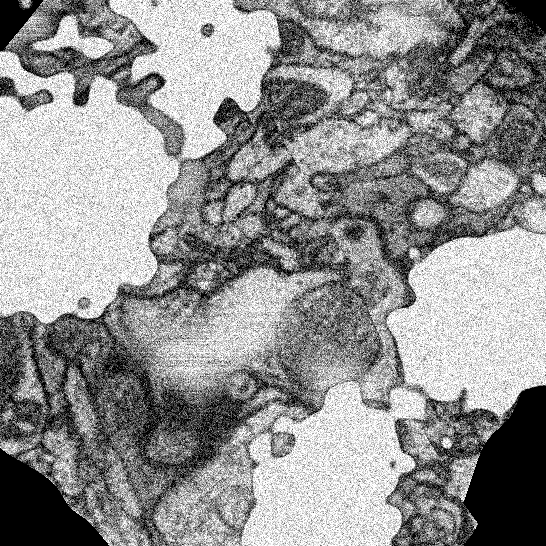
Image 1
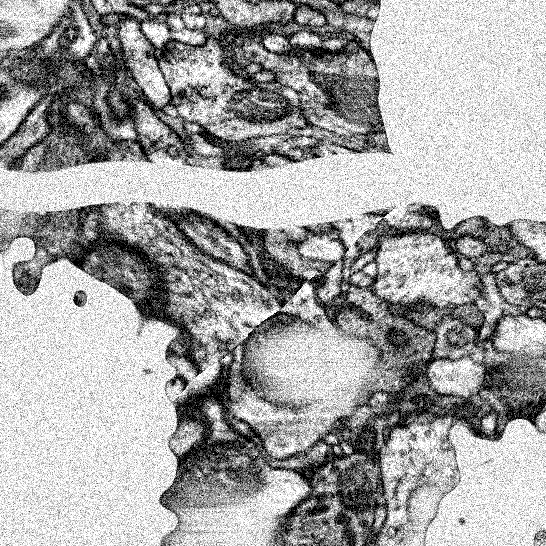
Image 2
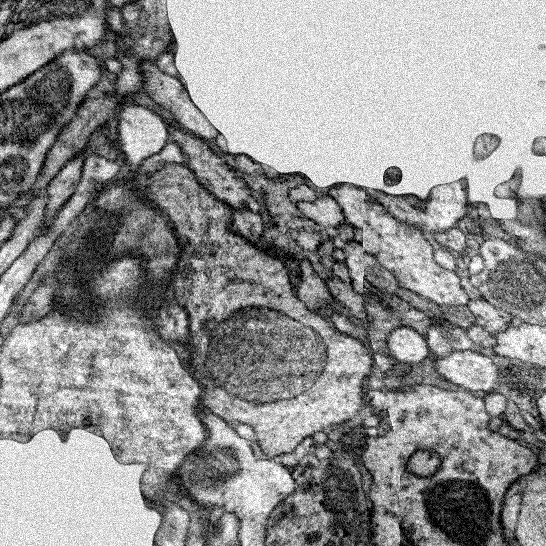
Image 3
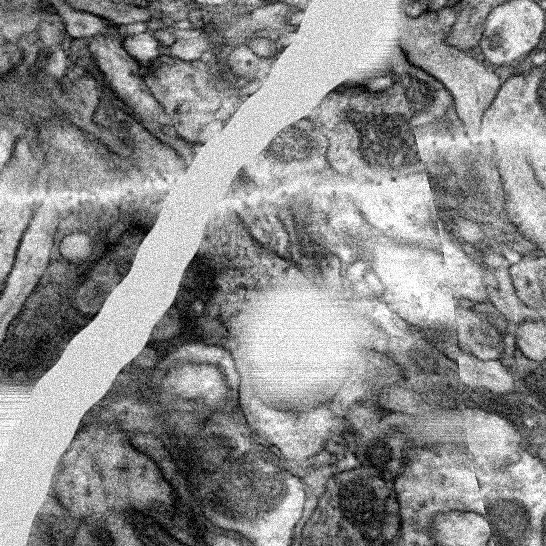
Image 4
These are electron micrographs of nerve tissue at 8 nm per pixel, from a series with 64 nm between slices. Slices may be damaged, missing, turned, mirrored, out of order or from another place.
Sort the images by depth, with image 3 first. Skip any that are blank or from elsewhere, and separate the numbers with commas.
3, 1, 2, 4

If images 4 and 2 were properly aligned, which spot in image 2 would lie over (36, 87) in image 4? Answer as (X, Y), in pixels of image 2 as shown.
(62, 59)

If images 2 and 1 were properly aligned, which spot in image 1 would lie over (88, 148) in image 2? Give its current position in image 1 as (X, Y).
(103, 344)

